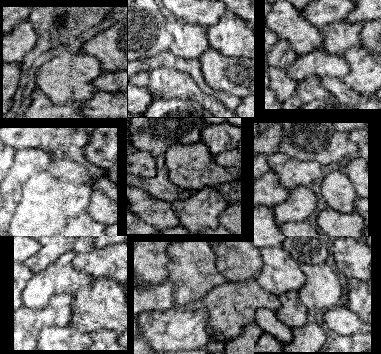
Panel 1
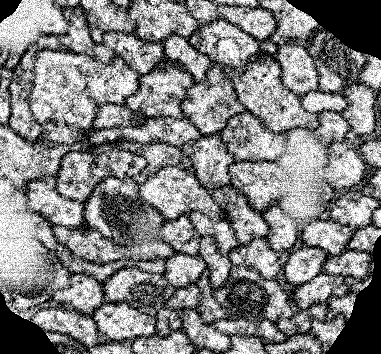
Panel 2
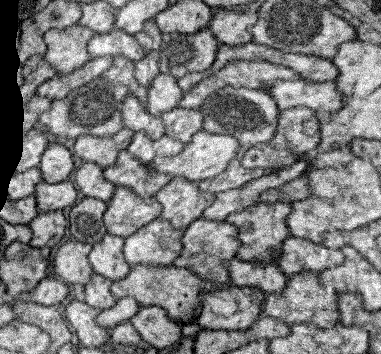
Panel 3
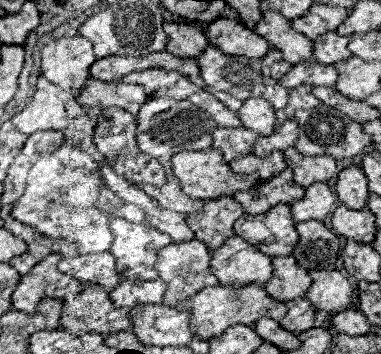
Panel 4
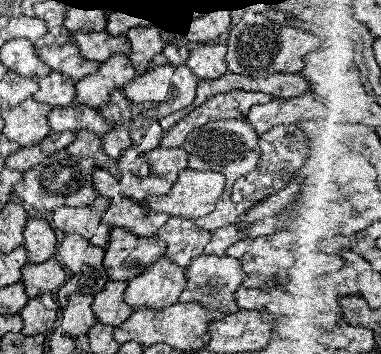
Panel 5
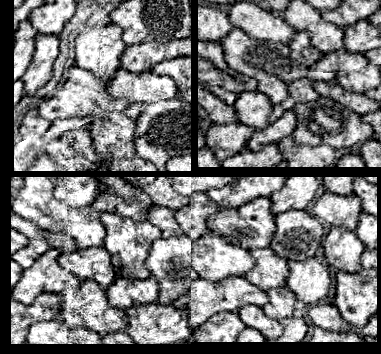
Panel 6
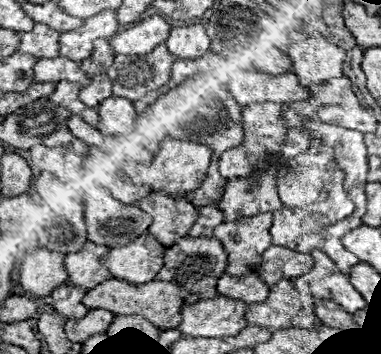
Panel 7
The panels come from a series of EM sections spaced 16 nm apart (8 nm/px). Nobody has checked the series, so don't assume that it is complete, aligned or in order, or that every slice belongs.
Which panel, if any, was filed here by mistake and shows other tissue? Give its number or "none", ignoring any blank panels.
none

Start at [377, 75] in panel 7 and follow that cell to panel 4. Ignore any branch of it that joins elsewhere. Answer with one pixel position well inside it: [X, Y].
[3, 84]

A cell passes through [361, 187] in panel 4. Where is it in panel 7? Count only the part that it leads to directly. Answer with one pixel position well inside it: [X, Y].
[15, 171]

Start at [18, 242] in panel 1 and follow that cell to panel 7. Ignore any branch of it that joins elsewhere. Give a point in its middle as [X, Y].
[367, 244]

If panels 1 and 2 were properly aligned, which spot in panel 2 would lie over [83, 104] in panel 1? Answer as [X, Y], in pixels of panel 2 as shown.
[25, 191]

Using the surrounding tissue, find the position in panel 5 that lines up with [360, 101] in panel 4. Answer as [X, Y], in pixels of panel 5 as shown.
[24, 147]

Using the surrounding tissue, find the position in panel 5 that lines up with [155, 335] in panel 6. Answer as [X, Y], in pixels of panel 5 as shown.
[244, 340]

